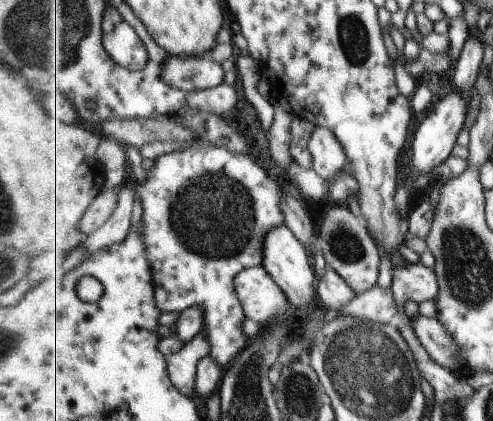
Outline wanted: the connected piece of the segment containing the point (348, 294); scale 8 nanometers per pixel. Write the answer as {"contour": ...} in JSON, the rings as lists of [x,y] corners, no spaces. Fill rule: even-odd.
{"contour":[[[328,265],[325,274],[319,278],[316,285],[320,304],[334,313],[347,306],[357,295],[349,283],[341,278],[339,272],[335,272],[333,267]]]}

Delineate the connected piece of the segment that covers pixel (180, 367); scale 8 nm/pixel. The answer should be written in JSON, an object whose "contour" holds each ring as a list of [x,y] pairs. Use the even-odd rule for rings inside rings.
{"contour":[[[200,331],[193,340],[186,343],[179,354],[167,355],[167,370],[171,382],[185,396],[196,395],[198,364],[211,352],[211,342],[205,334],[207,332]]]}

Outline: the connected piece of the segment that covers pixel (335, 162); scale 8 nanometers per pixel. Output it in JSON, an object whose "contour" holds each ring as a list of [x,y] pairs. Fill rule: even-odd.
{"contour":[[[316,126],[309,140],[309,152],[313,160],[311,169],[330,183],[334,182],[337,176],[343,175],[343,166],[350,163],[343,144],[327,126]]]}

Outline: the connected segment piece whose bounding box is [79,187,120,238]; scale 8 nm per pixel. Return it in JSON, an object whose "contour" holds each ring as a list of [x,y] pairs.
{"contour":[[[120,187],[102,190],[101,196],[98,196],[89,206],[89,210],[79,222],[79,230],[85,238],[93,234],[96,228],[103,226],[113,216],[117,202],[119,202],[119,190]]]}

